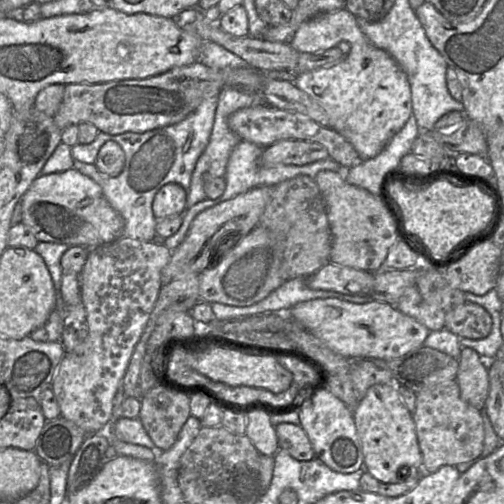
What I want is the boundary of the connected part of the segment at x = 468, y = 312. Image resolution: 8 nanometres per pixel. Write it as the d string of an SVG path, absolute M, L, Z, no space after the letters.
M465 301L445 314L445 329L459 338L483 339L491 332L492 318L482 306Z

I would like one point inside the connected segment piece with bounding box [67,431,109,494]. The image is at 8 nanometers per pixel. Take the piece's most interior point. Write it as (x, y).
(88, 461)

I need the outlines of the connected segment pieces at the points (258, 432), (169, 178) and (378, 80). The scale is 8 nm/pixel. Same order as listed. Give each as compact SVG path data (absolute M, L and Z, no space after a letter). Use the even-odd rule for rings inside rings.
M263 410L247 415L246 435L262 455L274 457L280 448L272 417Z
M218 96L205 98L185 119L163 128L143 133L125 132L118 135L99 131L93 142L77 143L73 147L61 142L39 175L64 172L74 167L101 187L109 204L122 216L123 237L152 242L156 235L155 227L158 221L152 211L153 199L158 190L168 183L177 183L188 192L197 160L205 150L211 136ZM107 141L118 143L125 154L124 168L116 177L102 174L95 166L98 152Z
M346 8L321 14L304 22L296 31L290 45L299 53L316 53L337 47L342 41L348 42L351 46L349 54L343 61L330 67L302 73L295 78L294 85L324 108L329 117L329 128L349 141L364 161L377 156L412 115L411 87L400 65L389 53L377 48L369 41L360 30L356 17Z

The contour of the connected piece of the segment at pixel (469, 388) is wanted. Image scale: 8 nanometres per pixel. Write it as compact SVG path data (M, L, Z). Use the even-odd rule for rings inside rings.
M462 348L456 381L462 400L478 410L485 408L489 392L487 363L475 350Z

